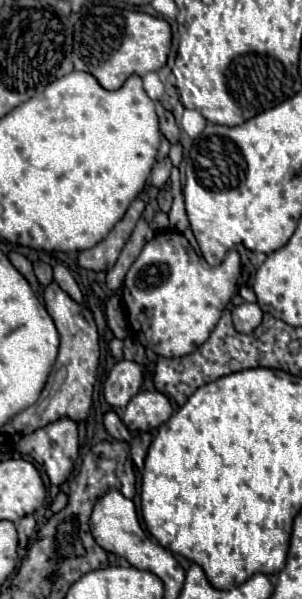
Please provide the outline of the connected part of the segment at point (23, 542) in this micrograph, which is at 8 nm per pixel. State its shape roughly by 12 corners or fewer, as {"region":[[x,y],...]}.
{"region":[[24,517],[16,523],[18,541],[22,549],[34,533],[36,521]]}

